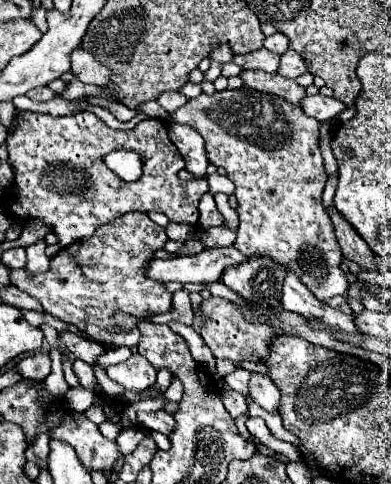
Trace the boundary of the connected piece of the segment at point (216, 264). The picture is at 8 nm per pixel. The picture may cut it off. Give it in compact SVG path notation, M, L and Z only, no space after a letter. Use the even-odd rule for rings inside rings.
M233 246L231 248L215 248L215 250L203 250L201 254L195 256L183 256L183 258L171 258L171 260L157 260L153 258L145 274L151 280L157 282L215 282L219 280L219 274L227 266L235 266L245 262L247 258L237 252Z

